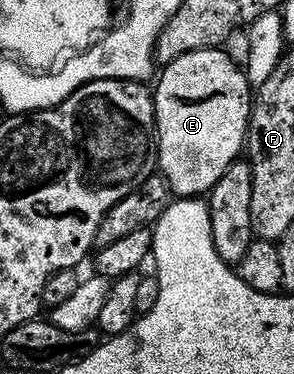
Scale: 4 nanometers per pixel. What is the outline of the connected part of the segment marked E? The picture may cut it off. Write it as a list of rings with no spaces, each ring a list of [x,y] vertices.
[[[207,47],[206,49],[198,49],[194,53],[182,53],[182,57],[174,57],[174,61],[163,64],[164,71],[155,80],[154,86],[154,102],[156,105],[156,158],[158,160],[159,174],[164,176],[164,180],[168,183],[169,192],[176,197],[204,197],[212,190],[212,186],[218,181],[218,177],[222,177],[222,173],[226,173],[226,169],[230,169],[230,165],[237,162],[241,158],[242,152],[246,147],[248,137],[248,118],[252,116],[252,101],[254,98],[253,88],[249,86],[245,72],[242,70],[241,64],[235,63],[230,56],[220,47]]]

